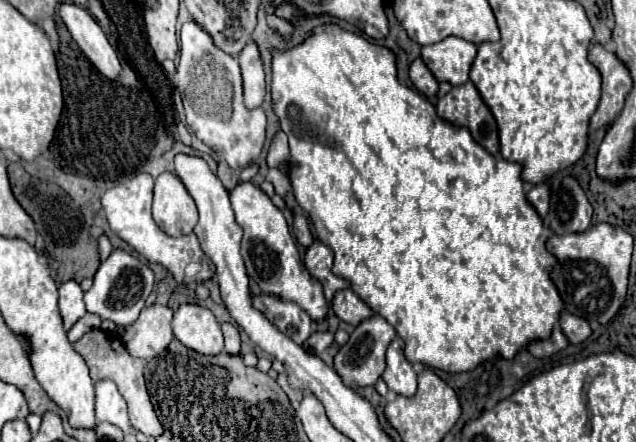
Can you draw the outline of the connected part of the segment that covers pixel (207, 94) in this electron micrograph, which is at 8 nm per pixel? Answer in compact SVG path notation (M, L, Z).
M184 22L182 24L182 34L180 34L180 64L176 68L176 80L178 80L178 90L182 94L184 110L186 110L186 122L190 130L214 152L218 152L230 168L244 168L250 162L258 158L258 154L264 148L264 138L266 138L266 114L262 108L246 108L244 98L242 98L242 76L240 76L240 64L234 56L228 52L220 50L214 44L214 38L196 22Z

